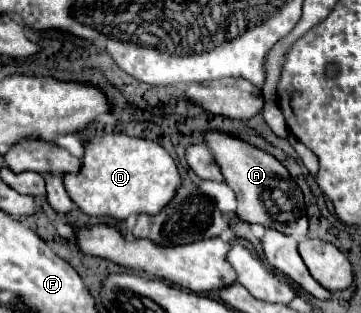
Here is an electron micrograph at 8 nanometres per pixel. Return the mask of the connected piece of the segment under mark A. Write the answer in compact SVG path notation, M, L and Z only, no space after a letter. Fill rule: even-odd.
M222 131L204 133L206 145L216 157L226 183L238 197L236 215L246 223L258 223L266 229L276 229L284 235L308 235L308 215L300 187L290 177L286 167L266 151L260 151L246 141L234 139Z

